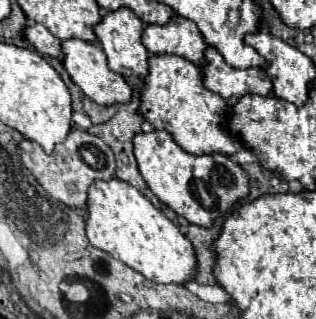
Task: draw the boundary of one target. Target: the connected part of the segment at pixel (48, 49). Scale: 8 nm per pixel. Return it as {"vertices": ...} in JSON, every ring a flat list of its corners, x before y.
{"vertices":[[41,24,27,26,27,28,25,28,25,38,35,46,35,50,37,50,39,54,45,54,45,56,63,60,61,40,55,38,45,26,41,26]]}

